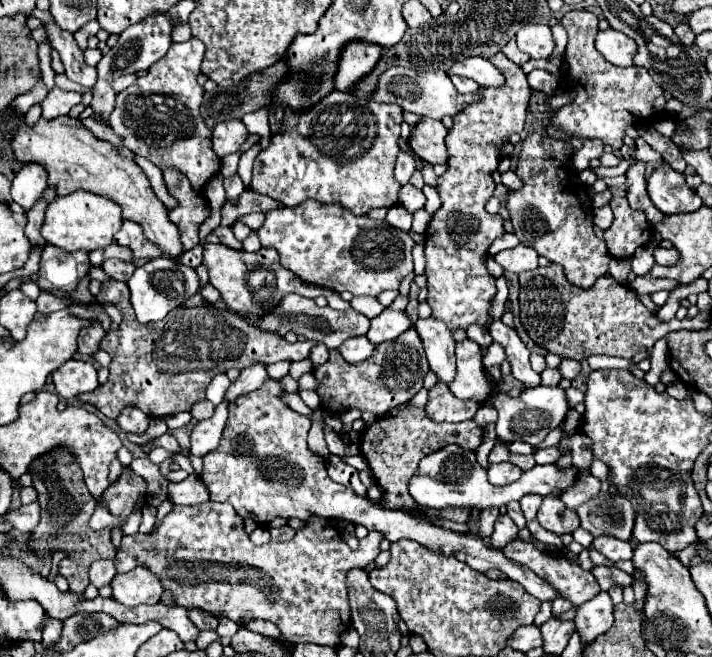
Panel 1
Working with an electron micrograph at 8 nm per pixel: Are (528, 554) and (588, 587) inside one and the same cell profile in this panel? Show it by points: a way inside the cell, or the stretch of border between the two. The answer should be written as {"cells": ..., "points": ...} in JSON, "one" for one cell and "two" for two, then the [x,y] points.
{"cells":"one","points":[[569,576],[576,596],[586,591]]}

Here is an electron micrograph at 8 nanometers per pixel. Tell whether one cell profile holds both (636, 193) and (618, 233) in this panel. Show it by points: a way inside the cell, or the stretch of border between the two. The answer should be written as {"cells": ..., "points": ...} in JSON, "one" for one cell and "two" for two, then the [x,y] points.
{"cells":"two","points":[[627,200],[633,210],[645,213],[653,228]]}

